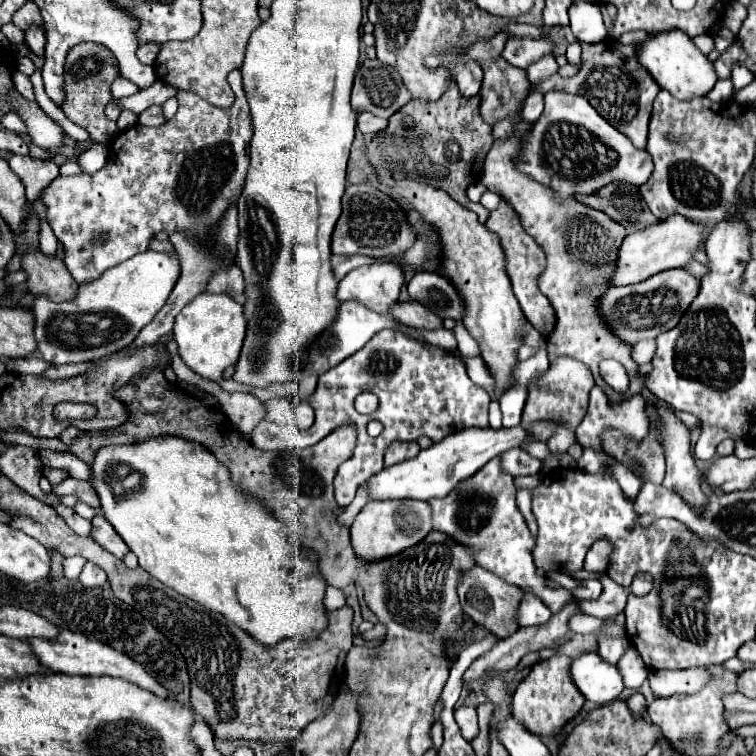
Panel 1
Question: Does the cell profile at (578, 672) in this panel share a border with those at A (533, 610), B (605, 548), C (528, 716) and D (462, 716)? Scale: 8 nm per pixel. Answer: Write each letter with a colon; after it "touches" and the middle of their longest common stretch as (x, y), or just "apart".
A: apart
B: apart
C: touches (574, 681)
D: apart

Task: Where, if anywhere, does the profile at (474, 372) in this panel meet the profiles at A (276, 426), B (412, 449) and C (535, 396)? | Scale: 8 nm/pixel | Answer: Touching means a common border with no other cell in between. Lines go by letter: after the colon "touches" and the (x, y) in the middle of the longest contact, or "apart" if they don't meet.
A: touches (471, 378)
B: apart
C: apart

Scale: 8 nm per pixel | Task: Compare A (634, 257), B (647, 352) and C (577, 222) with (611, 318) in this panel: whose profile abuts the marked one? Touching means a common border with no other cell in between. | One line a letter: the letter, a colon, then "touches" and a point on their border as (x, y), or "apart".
A: touches (645, 278)
B: touches (643, 340)
C: touches (604, 321)

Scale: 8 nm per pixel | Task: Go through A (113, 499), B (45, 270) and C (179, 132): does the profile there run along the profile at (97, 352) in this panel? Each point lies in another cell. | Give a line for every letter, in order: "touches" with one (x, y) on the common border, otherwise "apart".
A: apart
B: touches (55, 300)
C: touches (113, 266)

